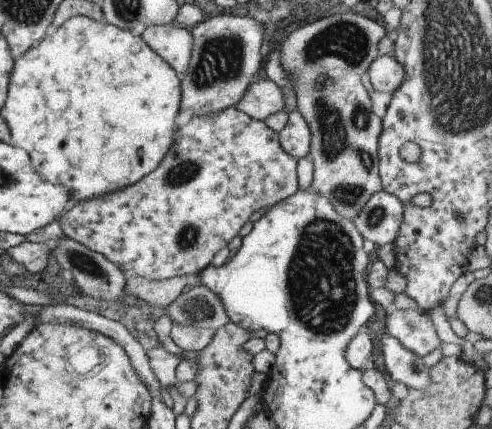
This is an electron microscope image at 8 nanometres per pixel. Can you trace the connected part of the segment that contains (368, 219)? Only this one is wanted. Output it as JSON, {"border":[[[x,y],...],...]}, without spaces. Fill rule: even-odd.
{"border":[[[384,190],[374,192],[353,221],[355,230],[381,247],[393,243],[402,223],[403,204]]]}

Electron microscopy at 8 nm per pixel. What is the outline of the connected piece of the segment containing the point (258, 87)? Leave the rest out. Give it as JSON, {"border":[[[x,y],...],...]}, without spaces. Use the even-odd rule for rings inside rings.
{"border":[[[258,78],[257,82],[249,83],[245,94],[234,106],[244,112],[249,118],[263,122],[269,115],[285,108],[281,88],[269,81]]]}

